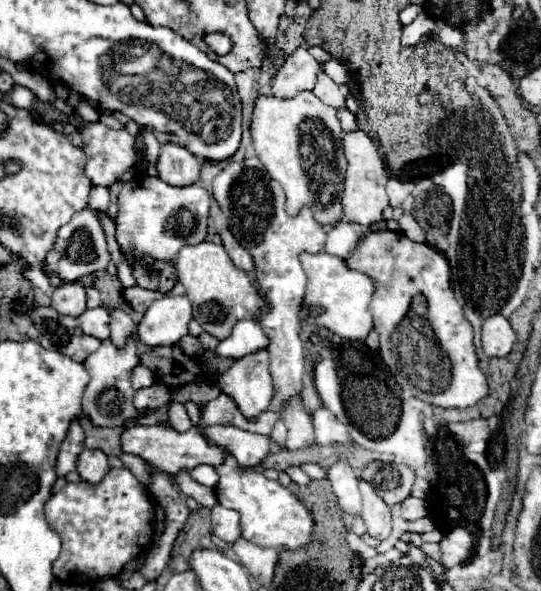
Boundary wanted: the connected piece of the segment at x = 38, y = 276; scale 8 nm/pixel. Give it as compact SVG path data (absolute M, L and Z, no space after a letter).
M27 268L24 271L24 276L34 284L34 287L51 297L54 288L50 285L48 277L42 270L38 268Z

